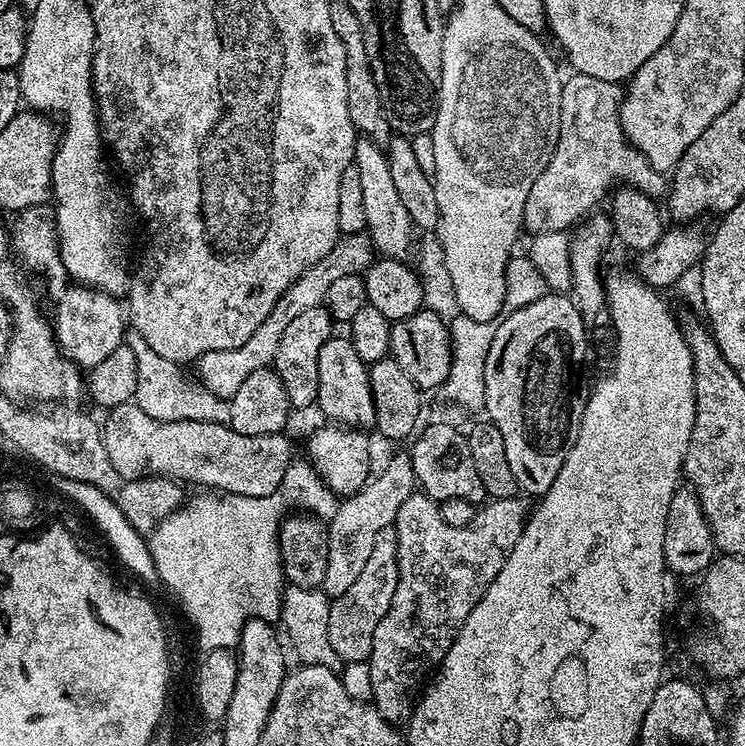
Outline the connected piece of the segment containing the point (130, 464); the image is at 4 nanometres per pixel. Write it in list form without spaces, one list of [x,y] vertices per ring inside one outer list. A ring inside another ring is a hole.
[[[132,400],[109,409],[105,416],[101,436],[106,456],[114,470],[127,480],[157,475],[212,486],[225,495],[268,497],[280,488],[294,458],[285,433],[238,434],[227,424],[208,420],[154,419]]]

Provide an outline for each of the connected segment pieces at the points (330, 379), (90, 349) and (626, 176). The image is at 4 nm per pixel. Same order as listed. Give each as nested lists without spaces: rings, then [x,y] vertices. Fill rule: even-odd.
[[[334,334],[318,353],[318,398],[316,404],[322,415],[329,416],[327,419],[333,425],[368,430],[376,423],[369,365],[364,364],[362,358],[358,358],[358,353],[355,352],[347,335]]]
[[[71,286],[56,300],[54,331],[60,353],[81,370],[91,370],[114,354],[126,340],[126,312],[117,297],[96,288]]]
[[[581,72],[569,75],[569,77],[569,80],[567,77],[560,86],[560,129],[558,130],[558,142],[554,146],[554,154],[550,158],[546,170],[542,170],[542,174],[538,174],[538,182],[534,182],[534,186],[530,186],[530,198],[526,202],[526,210],[524,211],[524,228],[527,229],[527,231],[530,230],[530,233],[532,234],[550,231],[563,232],[571,229],[573,226],[579,225],[581,221],[583,221],[585,217],[595,209],[592,207],[594,207],[604,195],[605,199],[605,197],[607,197],[617,186],[631,186],[637,188],[639,192],[645,192],[647,196],[653,198],[663,197],[666,192],[665,173],[659,172],[659,170],[649,162],[648,157],[639,152],[639,150],[637,150],[636,147],[634,147],[624,136],[624,131],[620,125],[620,107],[624,101],[625,89],[621,87],[620,84],[615,84],[614,82],[602,82],[602,78],[590,78],[590,74],[582,74]]]

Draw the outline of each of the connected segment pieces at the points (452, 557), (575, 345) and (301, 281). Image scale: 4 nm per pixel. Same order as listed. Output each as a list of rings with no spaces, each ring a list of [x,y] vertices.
[[[420,490],[413,492],[406,502],[402,502],[402,506],[398,506],[394,527],[398,538],[400,577],[394,590],[394,602],[386,618],[378,622],[378,630],[374,630],[374,646],[366,661],[370,670],[371,703],[378,714],[386,718],[386,722],[397,726],[407,725],[421,695],[422,685],[429,679],[430,670],[443,664],[444,656],[450,650],[462,622],[470,618],[470,610],[478,606],[490,582],[498,578],[498,570],[506,566],[506,558],[510,558],[510,550],[514,550],[518,538],[522,538],[522,530],[528,523],[529,515],[529,505],[524,505],[516,496],[485,503],[466,526],[448,525],[442,519],[439,503]]]
[[[547,294],[538,298],[536,302],[531,302],[528,306],[522,306],[521,309],[507,313],[497,323],[496,333],[493,342],[490,345],[489,353],[486,357],[485,368],[485,404],[483,411],[488,412],[487,419],[502,434],[502,442],[506,446],[506,462],[510,462],[510,471],[514,473],[514,482],[521,493],[529,492],[533,498],[539,498],[554,486],[554,478],[558,478],[558,470],[562,470],[562,462],[566,462],[566,454],[570,454],[570,446],[578,438],[578,426],[584,413],[585,397],[580,396],[580,363],[584,360],[584,355],[588,352],[588,332],[582,314],[576,309],[571,295],[568,294]]]
[[[364,232],[353,236],[341,236],[330,250],[330,254],[326,254],[326,258],[311,264],[290,285],[286,294],[282,294],[282,298],[278,298],[278,302],[274,302],[274,310],[270,310],[270,314],[266,314],[266,322],[262,322],[262,326],[258,326],[258,330],[254,330],[254,334],[250,334],[250,338],[246,338],[246,342],[242,342],[242,346],[238,346],[234,350],[207,352],[195,361],[194,368],[197,372],[195,375],[200,383],[206,390],[210,390],[210,394],[226,401],[231,400],[233,394],[241,388],[243,380],[249,374],[254,374],[254,370],[267,368],[275,361],[282,334],[290,327],[290,322],[294,322],[294,318],[306,314],[306,310],[321,307],[326,298],[326,290],[330,290],[331,284],[338,278],[361,275],[371,266],[373,259],[374,247],[371,236]]]

